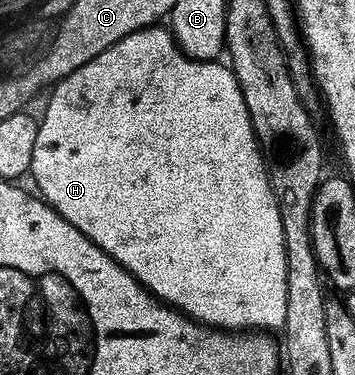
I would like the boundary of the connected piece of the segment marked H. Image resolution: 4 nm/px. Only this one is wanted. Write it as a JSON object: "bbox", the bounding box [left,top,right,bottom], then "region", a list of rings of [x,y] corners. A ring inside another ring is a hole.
{"bbox":[30,29,286,332],"region":[[[160,29],[139,30],[122,40],[118,40],[118,44],[106,48],[106,52],[94,56],[94,60],[82,64],[82,68],[70,72],[70,76],[66,76],[62,81],[55,83],[51,87],[50,93],[52,95],[49,96],[48,103],[44,106],[44,119],[42,117],[39,119],[36,128],[30,178],[36,181],[37,188],[35,187],[35,189],[38,191],[39,197],[43,198],[48,205],[53,206],[66,221],[74,224],[74,228],[82,231],[91,242],[98,244],[98,248],[102,248],[107,252],[115,262],[125,266],[151,294],[155,294],[161,302],[167,304],[171,309],[179,310],[180,313],[188,315],[194,322],[199,322],[209,328],[219,328],[225,332],[244,332],[249,328],[259,328],[264,332],[273,332],[272,330],[276,330],[276,332],[283,331],[284,321],[286,320],[286,244],[284,243],[284,233],[282,232],[282,216],[278,216],[278,204],[272,195],[272,186],[268,182],[268,172],[264,165],[264,160],[260,157],[260,145],[256,143],[256,137],[252,131],[246,100],[242,96],[242,88],[231,69],[225,63],[223,66],[223,61],[199,62],[199,60],[190,57],[190,55],[185,54],[181,50],[180,45],[172,37],[171,29]]]}

